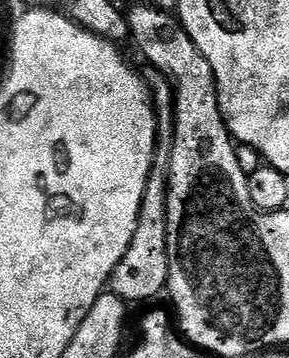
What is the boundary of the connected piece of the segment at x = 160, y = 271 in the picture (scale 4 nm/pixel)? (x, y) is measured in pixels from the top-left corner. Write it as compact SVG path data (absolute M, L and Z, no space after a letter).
M149 67L144 70L145 85L149 88L149 101L153 104L157 120L157 156L153 158L153 170L147 179L147 191L143 195L143 203L139 211L139 223L135 227L135 235L131 239L131 247L127 247L127 255L115 267L109 276L108 292L122 297L127 303L133 301L149 301L166 292L169 283L169 252L167 251L167 191L169 190L169 153L173 149L173 88L169 81L157 69Z

